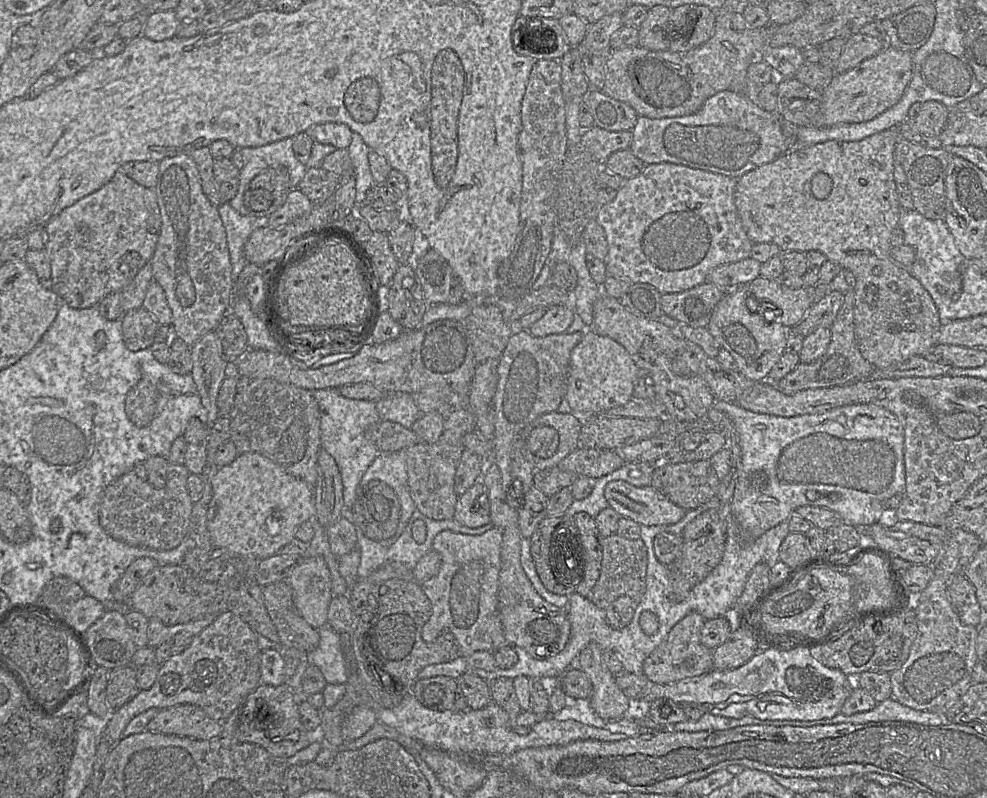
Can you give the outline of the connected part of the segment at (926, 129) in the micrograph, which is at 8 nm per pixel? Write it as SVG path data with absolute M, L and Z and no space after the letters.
M929 100L922 103L915 119L907 118L905 122L922 135L939 137L946 125L948 113L949 108L941 102Z

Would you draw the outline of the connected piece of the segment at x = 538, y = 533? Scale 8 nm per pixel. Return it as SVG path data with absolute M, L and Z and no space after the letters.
M573 516L545 517L530 537L531 555L544 587L557 595L570 596L582 582L586 571L586 551Z

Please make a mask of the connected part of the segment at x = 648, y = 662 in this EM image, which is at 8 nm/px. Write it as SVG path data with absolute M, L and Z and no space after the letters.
M690 612L680 620L660 645L645 659L643 674L653 683L673 684L683 679L703 675L713 668L713 650L701 643L701 631L706 619Z

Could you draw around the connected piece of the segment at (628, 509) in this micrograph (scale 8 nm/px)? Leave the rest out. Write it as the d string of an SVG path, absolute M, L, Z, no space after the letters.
M613 480L605 487L605 498L609 507L613 508L621 517L634 520L639 525L673 525L686 514L686 510L670 501L652 485L636 487L622 480Z

